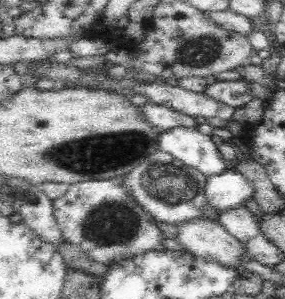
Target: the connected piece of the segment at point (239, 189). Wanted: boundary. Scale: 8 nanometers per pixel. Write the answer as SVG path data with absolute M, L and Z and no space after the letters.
M227 169L214 176L206 176L203 193L211 207L226 210L243 206L243 201L252 196L252 187L239 173Z

